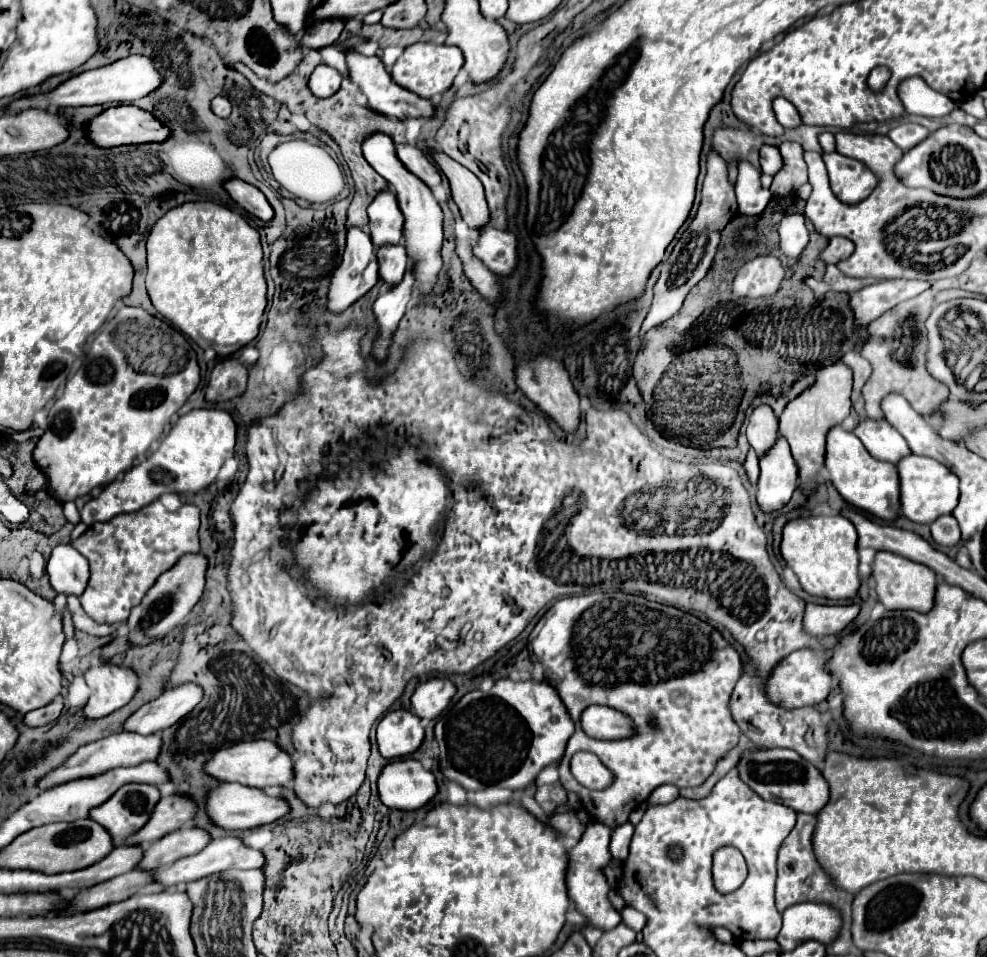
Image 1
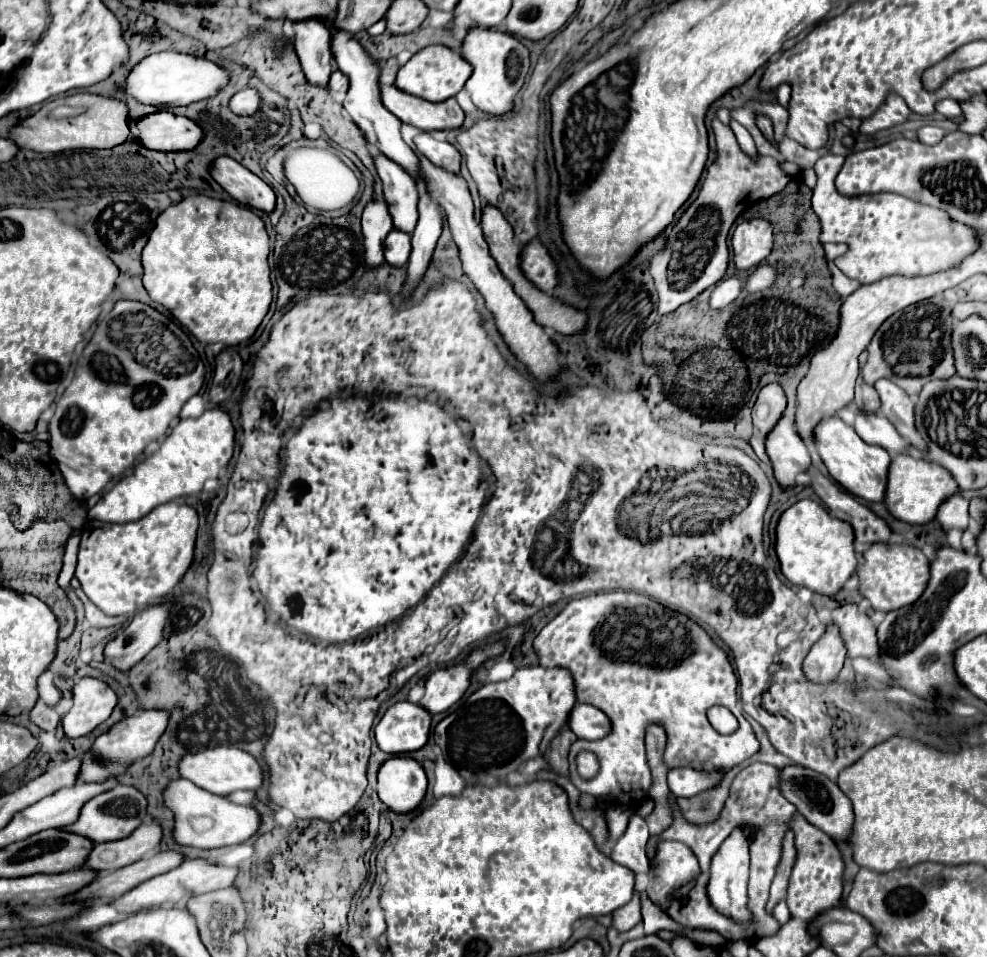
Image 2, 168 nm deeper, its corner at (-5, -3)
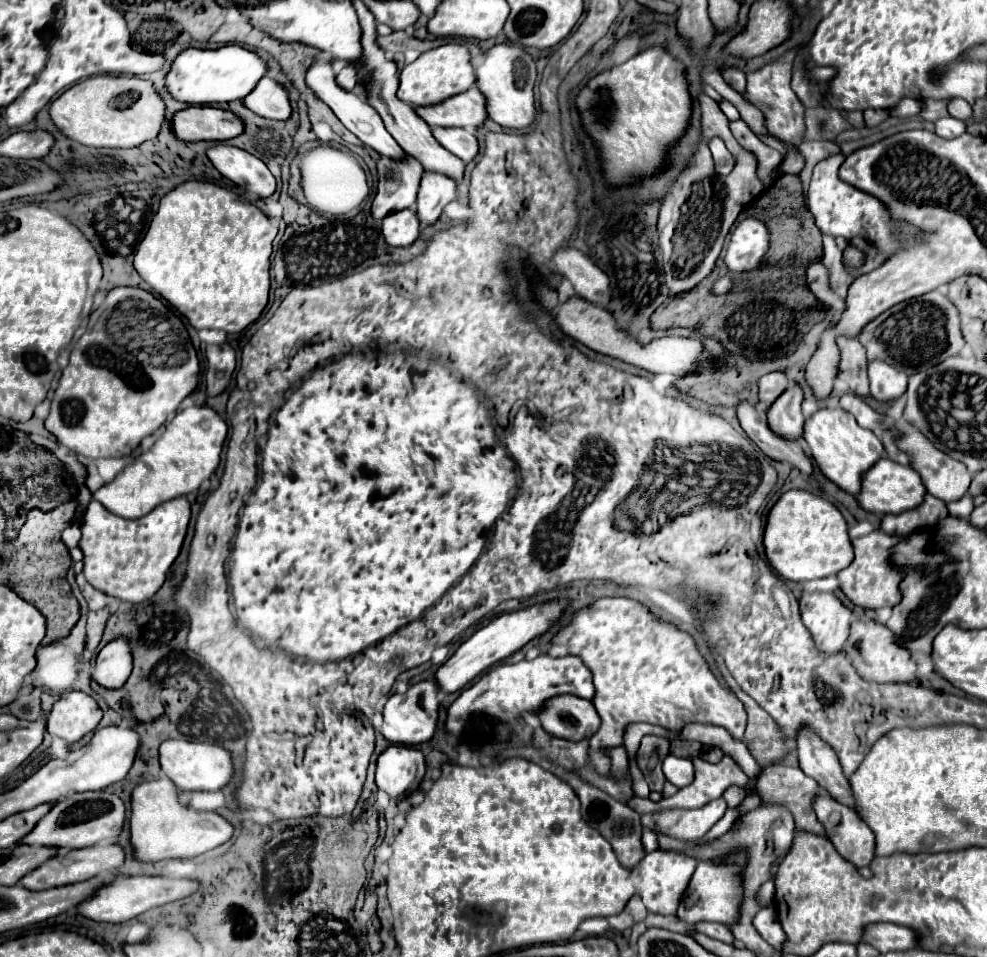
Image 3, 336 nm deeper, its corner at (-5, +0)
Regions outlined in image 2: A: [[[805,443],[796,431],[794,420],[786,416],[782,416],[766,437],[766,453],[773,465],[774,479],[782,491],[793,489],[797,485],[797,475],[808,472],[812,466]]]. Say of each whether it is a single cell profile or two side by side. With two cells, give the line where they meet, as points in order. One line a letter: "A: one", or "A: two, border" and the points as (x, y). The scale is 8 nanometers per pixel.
A: one

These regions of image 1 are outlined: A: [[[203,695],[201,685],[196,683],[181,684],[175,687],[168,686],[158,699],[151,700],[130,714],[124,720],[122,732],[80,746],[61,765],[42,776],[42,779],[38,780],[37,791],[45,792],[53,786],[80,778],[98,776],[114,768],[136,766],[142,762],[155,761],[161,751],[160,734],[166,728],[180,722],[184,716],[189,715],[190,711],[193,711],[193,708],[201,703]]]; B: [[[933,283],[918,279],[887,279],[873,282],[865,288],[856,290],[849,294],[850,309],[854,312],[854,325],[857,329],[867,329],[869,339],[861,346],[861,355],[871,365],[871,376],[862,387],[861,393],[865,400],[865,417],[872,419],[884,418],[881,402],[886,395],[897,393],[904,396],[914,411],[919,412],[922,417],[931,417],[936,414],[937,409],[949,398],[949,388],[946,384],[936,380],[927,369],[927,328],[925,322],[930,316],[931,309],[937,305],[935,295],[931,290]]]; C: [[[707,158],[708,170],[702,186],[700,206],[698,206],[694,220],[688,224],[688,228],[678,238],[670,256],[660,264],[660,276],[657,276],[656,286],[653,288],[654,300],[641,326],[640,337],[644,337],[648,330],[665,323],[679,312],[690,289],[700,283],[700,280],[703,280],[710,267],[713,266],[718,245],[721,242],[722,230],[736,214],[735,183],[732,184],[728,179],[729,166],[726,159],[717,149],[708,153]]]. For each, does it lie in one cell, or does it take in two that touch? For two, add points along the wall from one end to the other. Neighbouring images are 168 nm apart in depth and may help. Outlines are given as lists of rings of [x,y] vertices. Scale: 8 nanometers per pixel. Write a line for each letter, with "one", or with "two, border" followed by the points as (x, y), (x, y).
A: two, border (122, 731), (133, 731), (143, 735), (159, 734)
B: two, border (930, 289), (925, 289), (910, 299), (897, 303), (882, 313), (867, 328)
C: one

